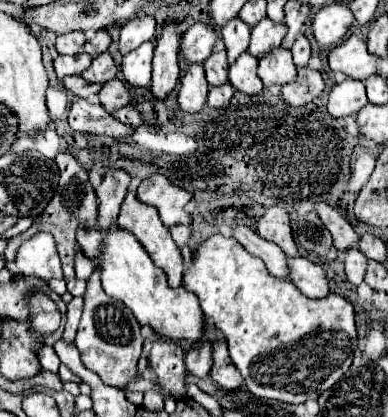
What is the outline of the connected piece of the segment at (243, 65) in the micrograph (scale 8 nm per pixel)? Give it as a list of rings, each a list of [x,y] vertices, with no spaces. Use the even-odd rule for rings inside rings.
[[[242,53],[234,65],[230,65],[228,81],[230,85],[246,95],[258,95],[262,91],[262,81],[256,75],[258,59],[254,59],[250,53]]]

